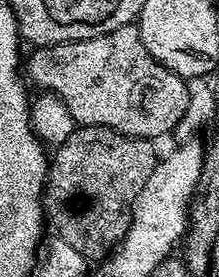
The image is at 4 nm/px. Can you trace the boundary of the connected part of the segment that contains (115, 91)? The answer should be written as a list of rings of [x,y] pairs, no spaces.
[[[135,24],[113,28],[113,32],[86,40],[57,42],[32,51],[31,59],[25,62],[26,77],[30,81],[32,78],[40,91],[57,94],[79,126],[102,126],[129,137],[157,140],[162,134],[170,135],[174,131],[193,96],[192,91],[187,91],[188,83],[184,79],[149,56]]]

